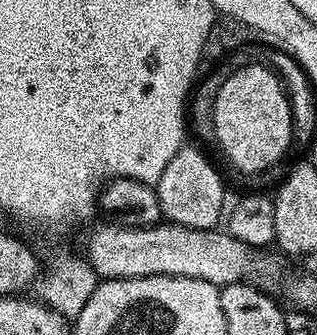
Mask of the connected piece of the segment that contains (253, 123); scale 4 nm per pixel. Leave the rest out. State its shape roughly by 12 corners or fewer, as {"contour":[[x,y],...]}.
{"contour":[[255,61],[217,84],[216,146],[254,175],[296,135],[290,98]]}

